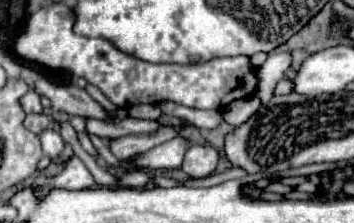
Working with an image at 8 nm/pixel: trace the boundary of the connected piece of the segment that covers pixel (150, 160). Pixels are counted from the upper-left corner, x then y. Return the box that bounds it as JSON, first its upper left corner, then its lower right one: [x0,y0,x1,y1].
[137,137,189,169]

